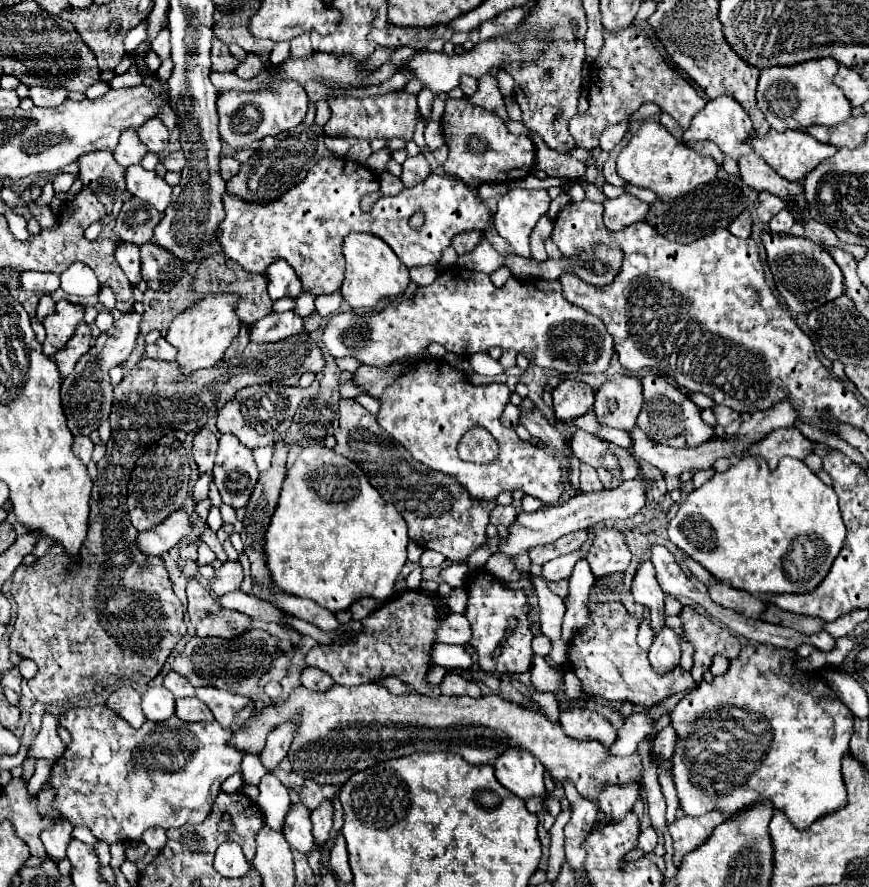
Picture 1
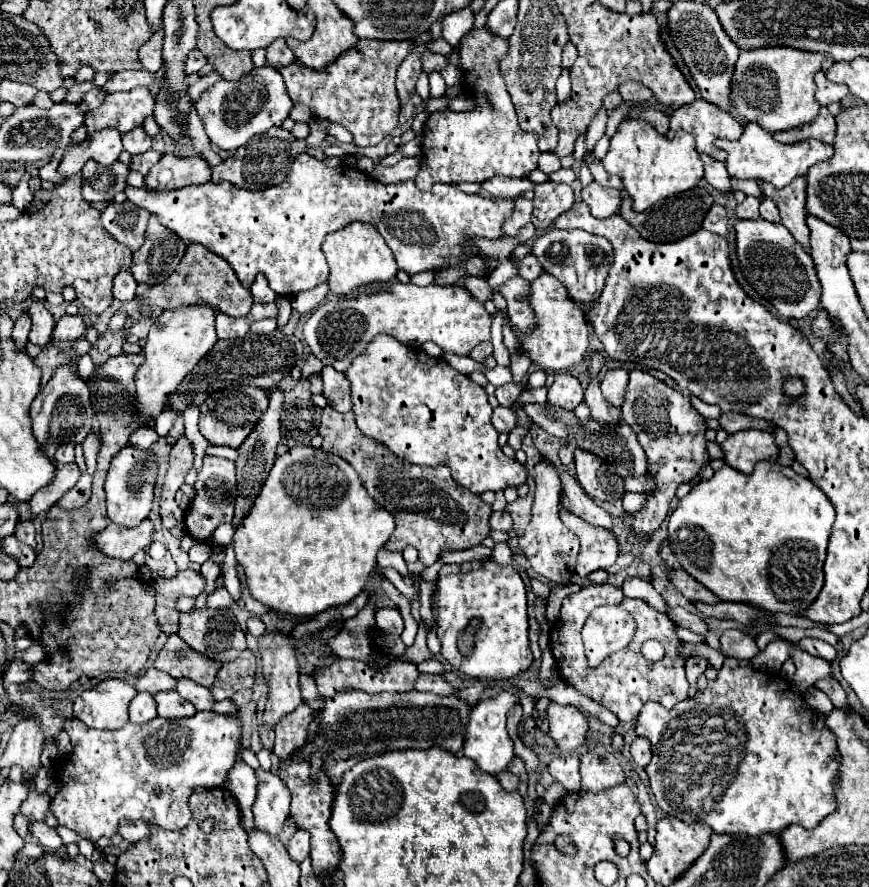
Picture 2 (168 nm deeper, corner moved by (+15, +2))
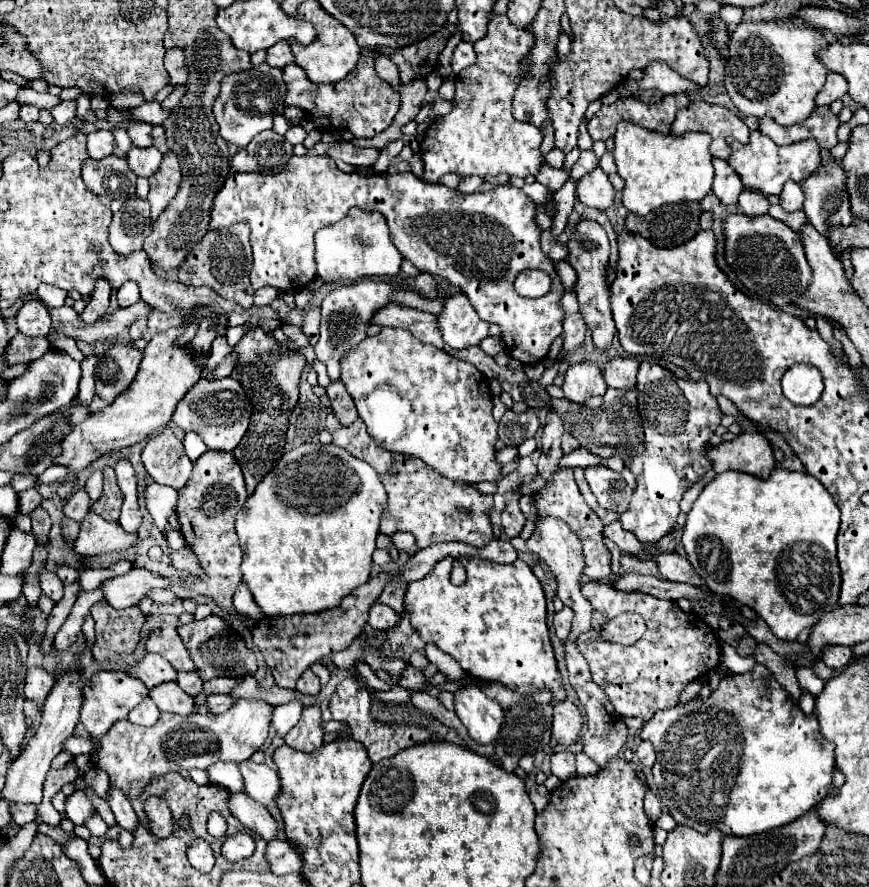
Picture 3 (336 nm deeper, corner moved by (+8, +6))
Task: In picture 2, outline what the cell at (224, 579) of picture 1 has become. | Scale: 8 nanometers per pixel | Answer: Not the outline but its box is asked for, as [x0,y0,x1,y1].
[154,570,206,598]

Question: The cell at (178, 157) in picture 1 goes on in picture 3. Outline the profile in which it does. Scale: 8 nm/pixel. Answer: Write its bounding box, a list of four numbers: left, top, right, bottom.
[127,146,163,178]

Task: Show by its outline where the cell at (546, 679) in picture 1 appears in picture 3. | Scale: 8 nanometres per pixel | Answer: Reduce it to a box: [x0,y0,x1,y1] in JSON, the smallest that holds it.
[455,684,503,744]

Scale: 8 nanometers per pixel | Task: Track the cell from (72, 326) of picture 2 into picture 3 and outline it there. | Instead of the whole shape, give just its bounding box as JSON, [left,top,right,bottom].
[81,278,111,324]

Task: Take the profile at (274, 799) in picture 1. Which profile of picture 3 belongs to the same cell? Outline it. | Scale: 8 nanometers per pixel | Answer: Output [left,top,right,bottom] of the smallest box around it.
[207,762,243,792]

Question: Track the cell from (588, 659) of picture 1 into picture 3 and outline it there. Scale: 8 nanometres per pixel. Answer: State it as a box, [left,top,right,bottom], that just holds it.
[577,582,721,720]

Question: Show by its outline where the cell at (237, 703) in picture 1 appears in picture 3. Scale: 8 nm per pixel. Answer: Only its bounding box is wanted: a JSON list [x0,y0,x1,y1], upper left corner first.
[177,672,203,696]

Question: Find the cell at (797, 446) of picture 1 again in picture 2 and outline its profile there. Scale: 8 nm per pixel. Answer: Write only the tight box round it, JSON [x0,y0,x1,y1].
[722,430,780,474]

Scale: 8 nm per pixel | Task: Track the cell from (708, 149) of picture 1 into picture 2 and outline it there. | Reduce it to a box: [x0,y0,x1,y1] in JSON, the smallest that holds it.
[700,154,730,190]

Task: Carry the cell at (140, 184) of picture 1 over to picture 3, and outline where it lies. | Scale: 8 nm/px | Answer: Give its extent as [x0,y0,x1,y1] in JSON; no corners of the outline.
[209,154,565,366]

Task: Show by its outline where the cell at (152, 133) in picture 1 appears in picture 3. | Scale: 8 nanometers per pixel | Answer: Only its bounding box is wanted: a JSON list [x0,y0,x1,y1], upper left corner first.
[127,122,153,148]

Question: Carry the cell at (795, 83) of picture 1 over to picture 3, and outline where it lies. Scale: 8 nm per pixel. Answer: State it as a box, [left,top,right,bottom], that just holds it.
[723,20,827,126]

